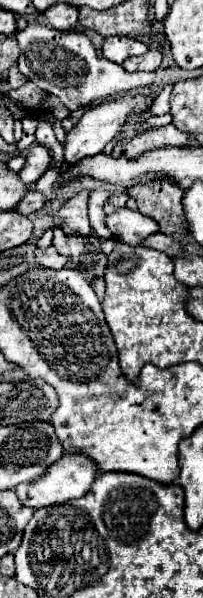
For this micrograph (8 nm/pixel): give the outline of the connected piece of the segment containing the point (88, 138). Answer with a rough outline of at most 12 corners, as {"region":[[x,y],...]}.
{"region":[[130,94],[88,108],[66,134],[64,160],[100,154],[150,96]]}

